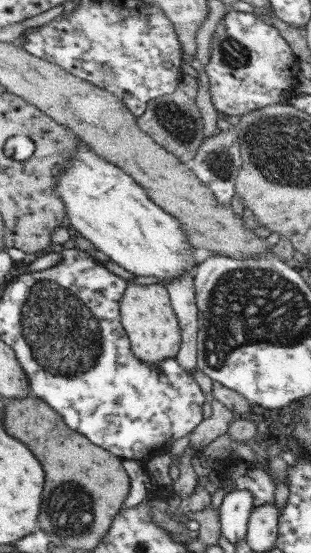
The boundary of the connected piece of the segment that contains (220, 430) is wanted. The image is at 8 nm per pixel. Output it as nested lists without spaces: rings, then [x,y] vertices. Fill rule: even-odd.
[[[213,400],[207,407],[203,419],[189,433],[189,445],[192,445],[196,452],[216,437],[222,436],[235,418],[236,414],[228,410],[223,404]]]

